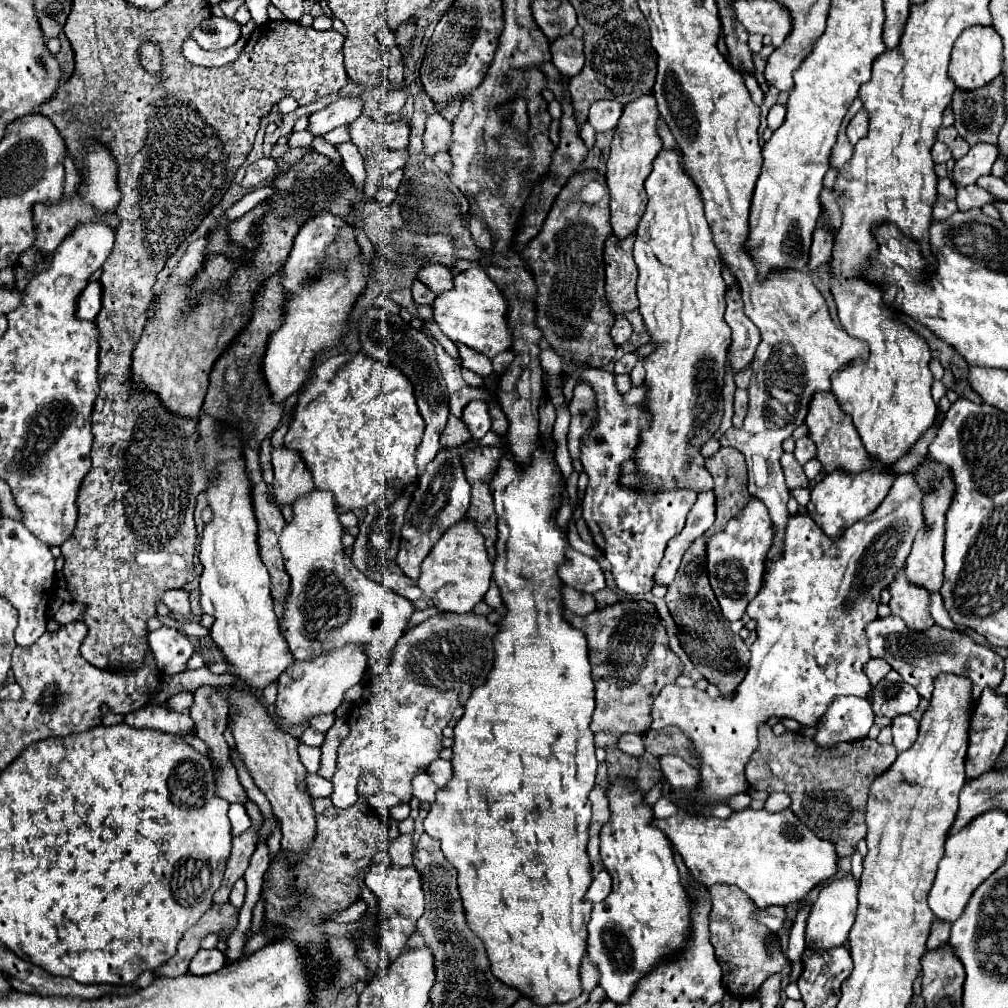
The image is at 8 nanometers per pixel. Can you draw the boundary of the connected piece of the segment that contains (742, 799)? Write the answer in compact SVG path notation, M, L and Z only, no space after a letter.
M743 792L743 794L735 794L735 796L731 796L725 804L731 806L733 810L745 810L745 808L751 804L751 796L749 796L747 792Z

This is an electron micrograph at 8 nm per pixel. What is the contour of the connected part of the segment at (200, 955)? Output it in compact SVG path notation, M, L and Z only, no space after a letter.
M213 948L213 950L199 950L195 954L195 958L191 960L189 964L189 974L193 976L205 976L205 974L211 974L211 972L217 972L225 966L225 956Z

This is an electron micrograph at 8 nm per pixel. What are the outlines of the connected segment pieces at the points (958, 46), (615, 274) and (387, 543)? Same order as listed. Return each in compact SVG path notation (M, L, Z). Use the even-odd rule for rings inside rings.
M993 26L967 28L951 50L949 74L957 90L977 90L1001 74L1001 38Z
M629 236L623 242L609 238L605 242L605 294L615 316L637 310L637 266L633 262L633 238Z
M401 494L397 498L397 502L387 506L387 510L377 510L377 502L367 506L367 514L365 514L363 522L359 524L359 536L355 540L351 560L357 566L357 570L363 572L367 578L371 578L391 590L397 590L399 594L407 596L409 600L417 600L417 598L421 598L421 590L417 588L417 582L409 580L405 574L401 574L401 570L395 562L399 542L401 542L401 526L403 526L403 518L405 518L409 502L411 502L411 494ZM375 570L379 570L379 572L375 572Z

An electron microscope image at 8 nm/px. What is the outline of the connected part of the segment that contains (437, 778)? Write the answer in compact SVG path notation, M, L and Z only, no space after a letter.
M439 758L439 760L431 762L431 766L427 768L427 774L439 788L443 788L453 778L453 764Z

